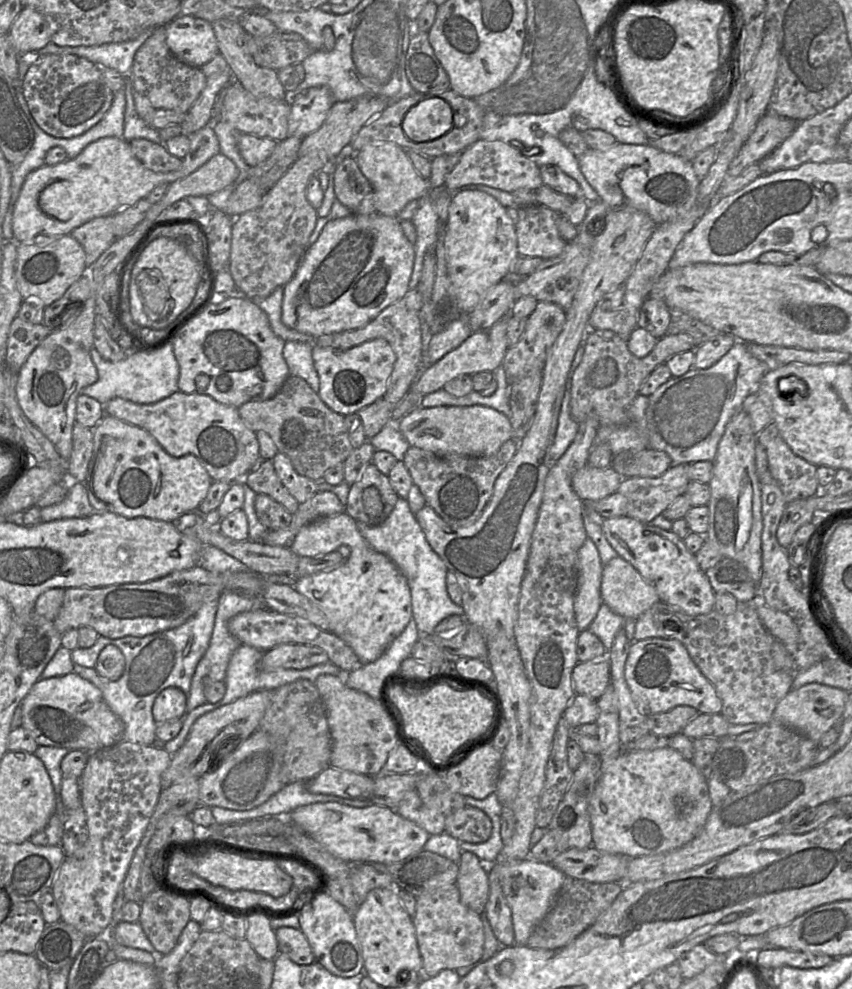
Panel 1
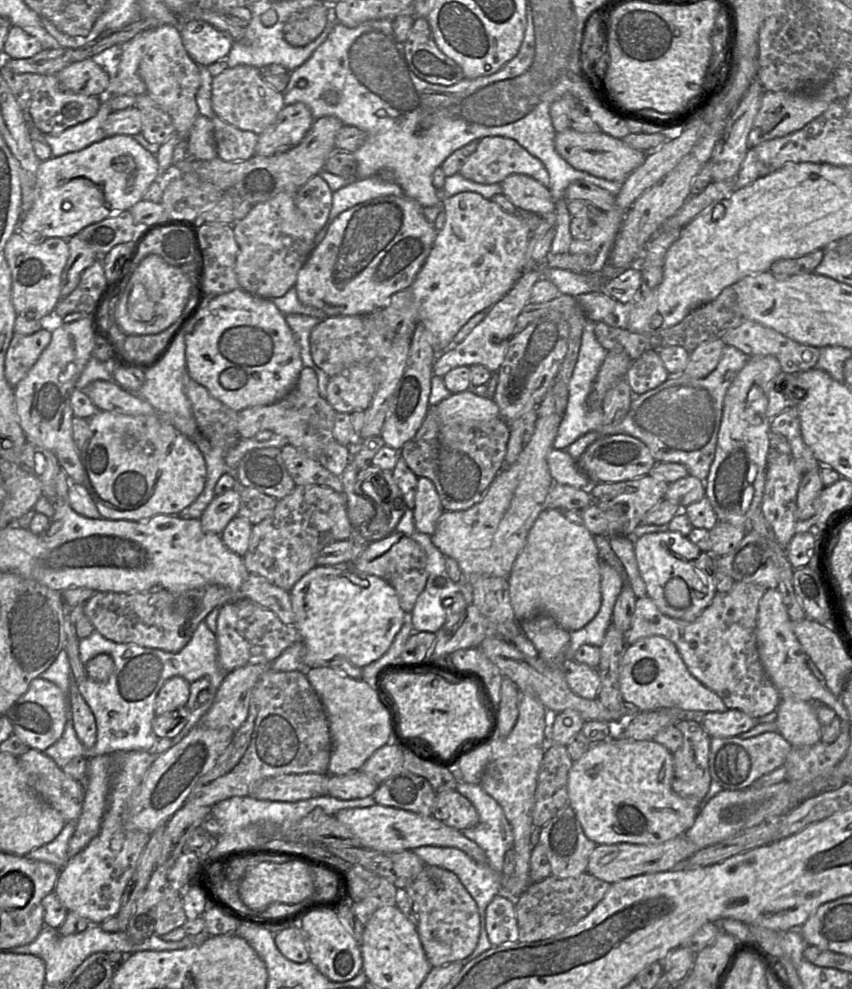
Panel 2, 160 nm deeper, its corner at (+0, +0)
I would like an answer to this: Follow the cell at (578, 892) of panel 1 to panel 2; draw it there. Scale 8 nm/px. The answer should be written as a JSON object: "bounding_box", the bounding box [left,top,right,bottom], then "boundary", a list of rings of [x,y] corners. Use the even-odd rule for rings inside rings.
{"bounding_box":[512,872,610,942],"boundary":[[[588,872],[568,878],[557,878],[551,874],[540,882],[530,883],[517,900],[512,900],[518,925],[518,942],[546,940],[563,933],[584,918],[603,899],[610,886],[610,883],[598,879]]]}

